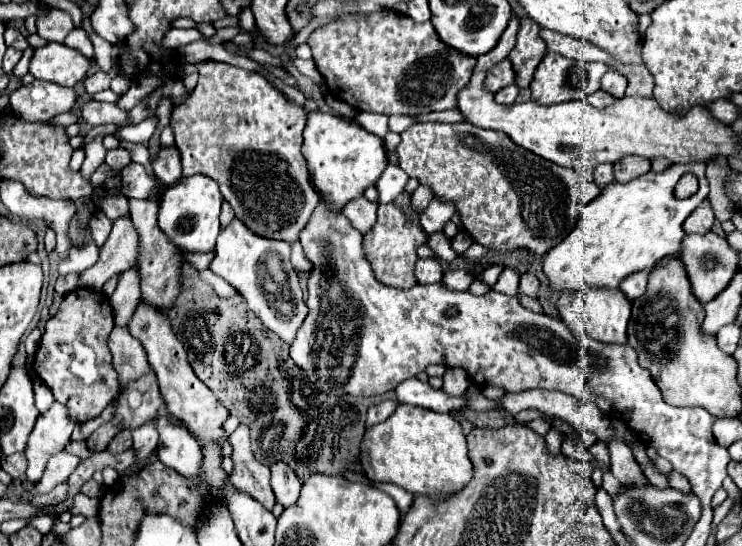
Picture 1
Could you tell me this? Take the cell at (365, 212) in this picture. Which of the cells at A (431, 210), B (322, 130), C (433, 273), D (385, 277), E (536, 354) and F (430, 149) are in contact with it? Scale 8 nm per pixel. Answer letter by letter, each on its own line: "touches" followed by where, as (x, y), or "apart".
A: apart
B: touches (351, 200)
C: apart
D: touches (375, 221)
E: touches (350, 223)
F: apart

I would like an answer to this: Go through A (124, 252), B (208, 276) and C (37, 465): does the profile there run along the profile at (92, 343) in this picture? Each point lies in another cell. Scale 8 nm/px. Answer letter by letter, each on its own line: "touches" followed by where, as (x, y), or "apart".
A: touches (89, 287)
B: apart
C: touches (66, 412)

